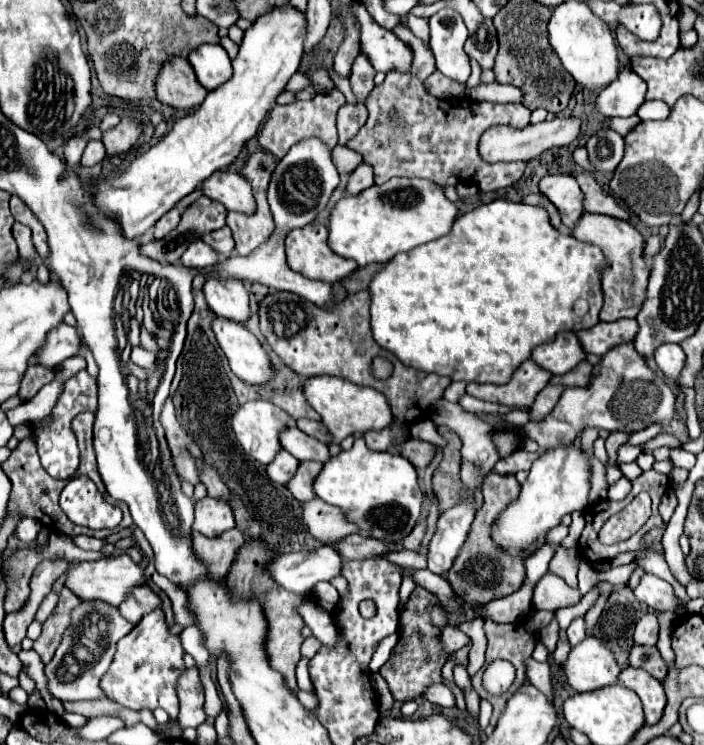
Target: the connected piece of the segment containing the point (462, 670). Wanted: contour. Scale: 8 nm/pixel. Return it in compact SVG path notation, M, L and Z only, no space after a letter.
M462 664L454 666L454 680L456 680L456 684L458 684L462 690L466 690L466 688L472 686L472 684L470 684L470 678L468 678L468 674L466 674L466 666L462 666Z

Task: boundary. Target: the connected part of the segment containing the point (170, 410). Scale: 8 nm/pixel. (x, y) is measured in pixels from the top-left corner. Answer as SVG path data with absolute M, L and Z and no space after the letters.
M172 398L166 400L166 404L162 408L160 422L162 422L164 432L166 432L166 440L170 446L176 474L180 476L180 480L190 482L192 486L200 484L200 472L198 472L198 466L194 462L202 464L204 454L202 454L200 446L194 442L194 438L190 436L190 432L184 432L182 424L176 420Z

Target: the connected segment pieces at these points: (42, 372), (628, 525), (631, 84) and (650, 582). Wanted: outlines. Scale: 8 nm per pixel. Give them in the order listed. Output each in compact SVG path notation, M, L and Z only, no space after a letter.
M30 364L28 370L26 370L26 374L24 374L24 378L22 378L22 384L20 384L20 392L18 392L18 394L20 394L24 400L30 400L30 398L34 398L34 394L36 394L46 382L50 382L52 378L54 378L54 372L52 372L52 370L44 368L44 366Z
M642 492L616 516L606 520L606 524L600 528L598 538L602 544L616 544L620 540L626 540L642 528L642 524L650 515L651 498L647 493Z
M631 68L620 69L618 78L604 88L595 102L596 110L604 117L630 117L644 104L646 84Z
M644 574L634 594L640 602L648 604L654 610L674 610L678 606L672 586L654 574Z

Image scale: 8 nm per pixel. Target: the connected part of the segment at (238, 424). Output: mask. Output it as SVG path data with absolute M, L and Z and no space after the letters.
M266 400L246 402L230 418L230 428L242 450L262 464L270 464L278 454L278 432L286 424L288 414Z

